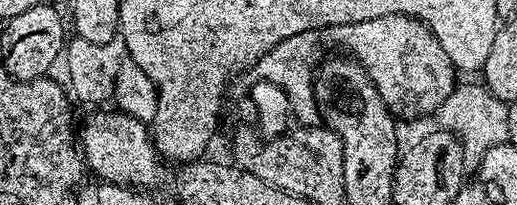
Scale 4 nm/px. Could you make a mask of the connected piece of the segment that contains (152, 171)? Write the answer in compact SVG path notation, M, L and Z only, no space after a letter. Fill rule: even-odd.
M99 108L96 114L88 116L81 122L81 153L85 159L85 166L88 171L96 174L96 179L105 182L114 182L117 186L130 186L132 188L147 188L154 182L163 178L164 163L155 151L155 144L148 127L138 122L133 116L124 114L115 108Z

